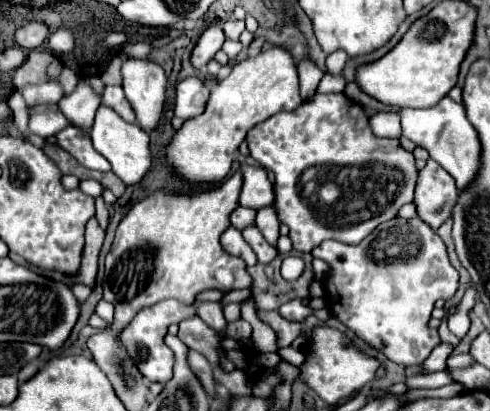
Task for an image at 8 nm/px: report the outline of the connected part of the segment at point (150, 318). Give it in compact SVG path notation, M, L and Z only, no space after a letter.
M161 301L153 307L145 307L143 311L139 311L135 315L135 319L125 327L125 331L121 333L121 341L127 347L131 359L135 361L135 365L139 367L139 371L149 379L149 381L159 381L159 383L167 383L173 375L173 351L163 343L163 337L167 333L167 327L171 323L179 323L185 317L193 317L195 315L195 307L193 305L183 305L179 301Z

